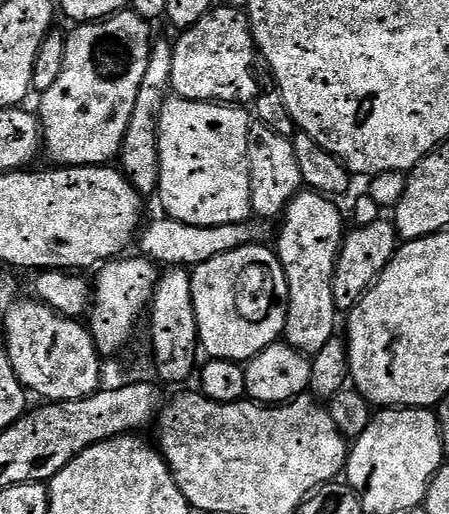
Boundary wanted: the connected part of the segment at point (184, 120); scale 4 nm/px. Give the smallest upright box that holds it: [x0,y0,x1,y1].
[156,98,253,226]

